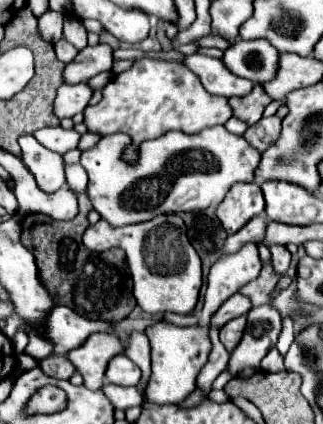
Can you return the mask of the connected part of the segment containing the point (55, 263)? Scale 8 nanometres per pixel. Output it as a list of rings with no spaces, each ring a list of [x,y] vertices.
[[[81,192],[79,216],[67,222],[47,218],[47,214],[29,214],[21,218],[21,244],[35,254],[43,284],[55,298],[55,304],[65,304],[81,316],[93,320],[119,322],[135,308],[133,282],[121,248],[91,252],[83,246],[81,236],[89,226],[87,214],[93,210],[87,192]]]

